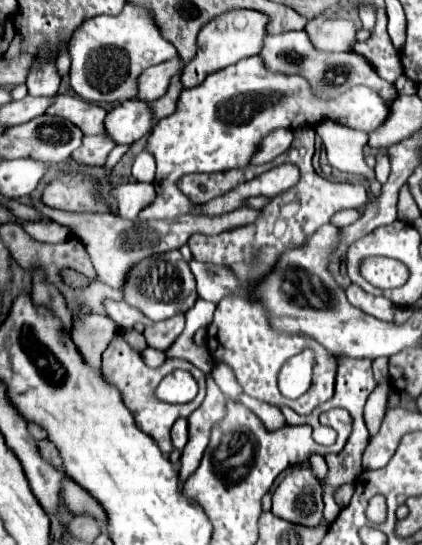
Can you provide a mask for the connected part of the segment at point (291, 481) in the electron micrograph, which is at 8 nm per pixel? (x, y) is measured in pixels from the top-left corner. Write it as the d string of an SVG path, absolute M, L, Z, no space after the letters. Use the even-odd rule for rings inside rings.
M308 466L294 468L272 494L272 512L294 524L316 526L322 510L322 482Z

